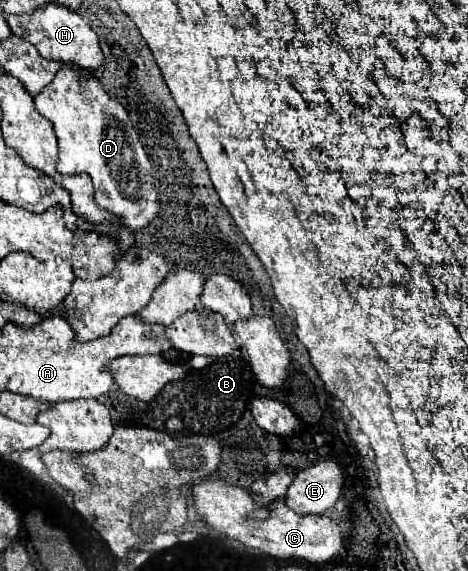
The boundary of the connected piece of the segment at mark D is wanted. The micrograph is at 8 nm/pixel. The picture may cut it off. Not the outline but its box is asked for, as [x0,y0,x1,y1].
[35,63,157,231]

